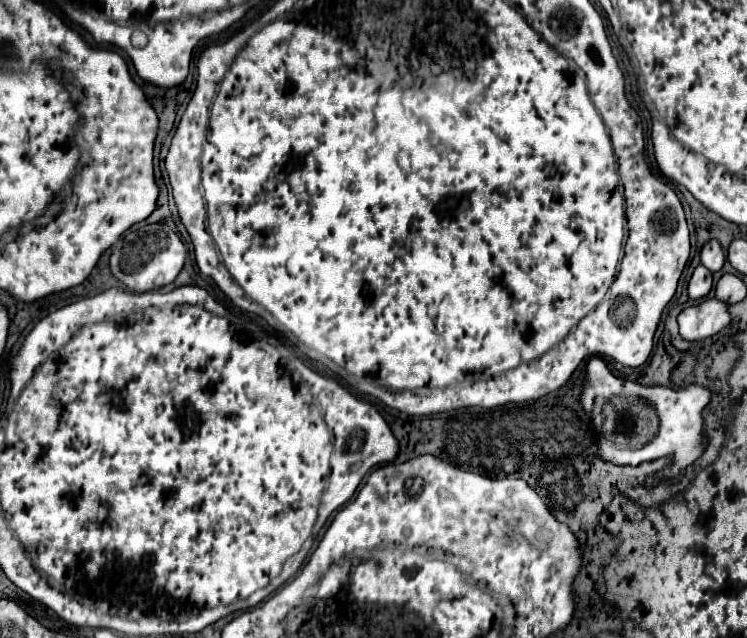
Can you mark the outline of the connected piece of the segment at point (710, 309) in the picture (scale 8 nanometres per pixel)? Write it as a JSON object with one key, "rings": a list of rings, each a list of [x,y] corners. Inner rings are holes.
{"rings":[[[707,299],[703,303],[683,309],[677,317],[679,333],[687,341],[699,341],[717,335],[729,325],[727,305],[717,299]]]}

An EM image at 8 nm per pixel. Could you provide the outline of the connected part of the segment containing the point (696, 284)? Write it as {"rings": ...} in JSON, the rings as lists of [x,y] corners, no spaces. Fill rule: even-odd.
{"rings":[[[699,265],[689,281],[689,299],[697,301],[703,299],[711,291],[711,271],[707,271],[703,265]]]}

